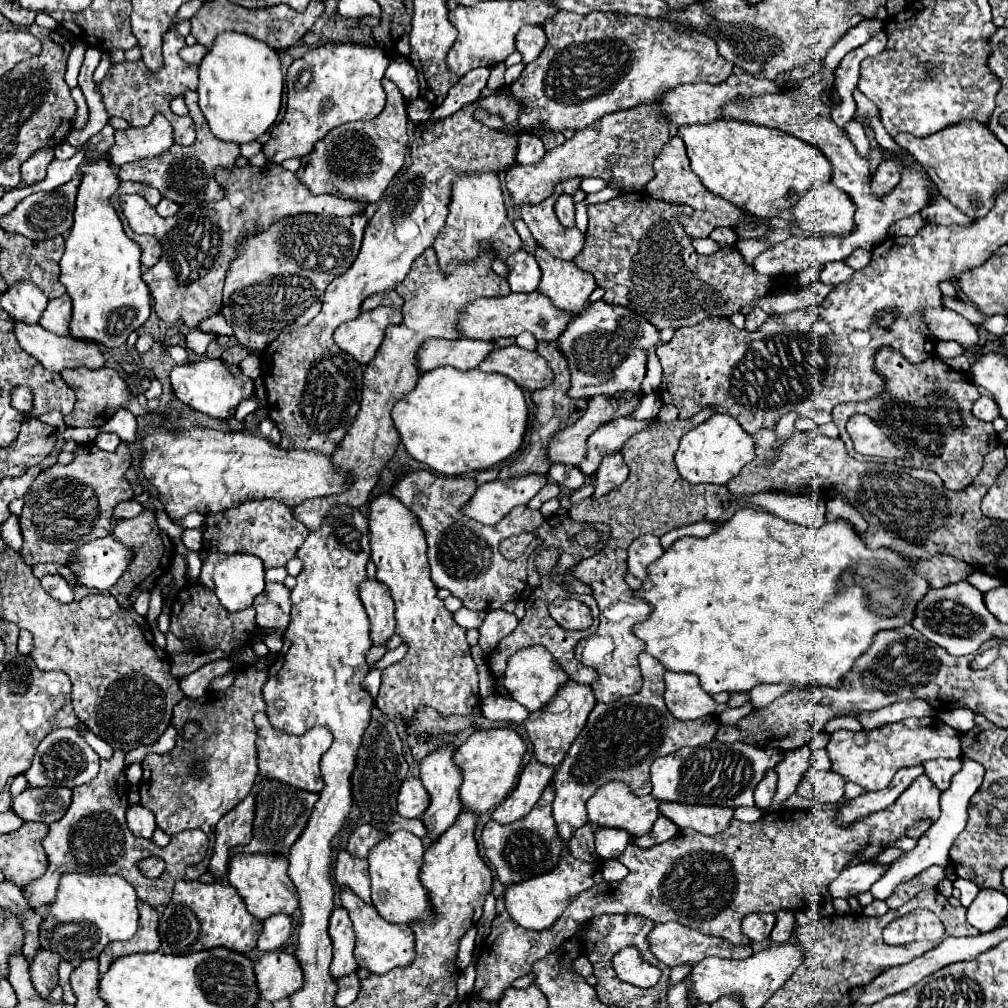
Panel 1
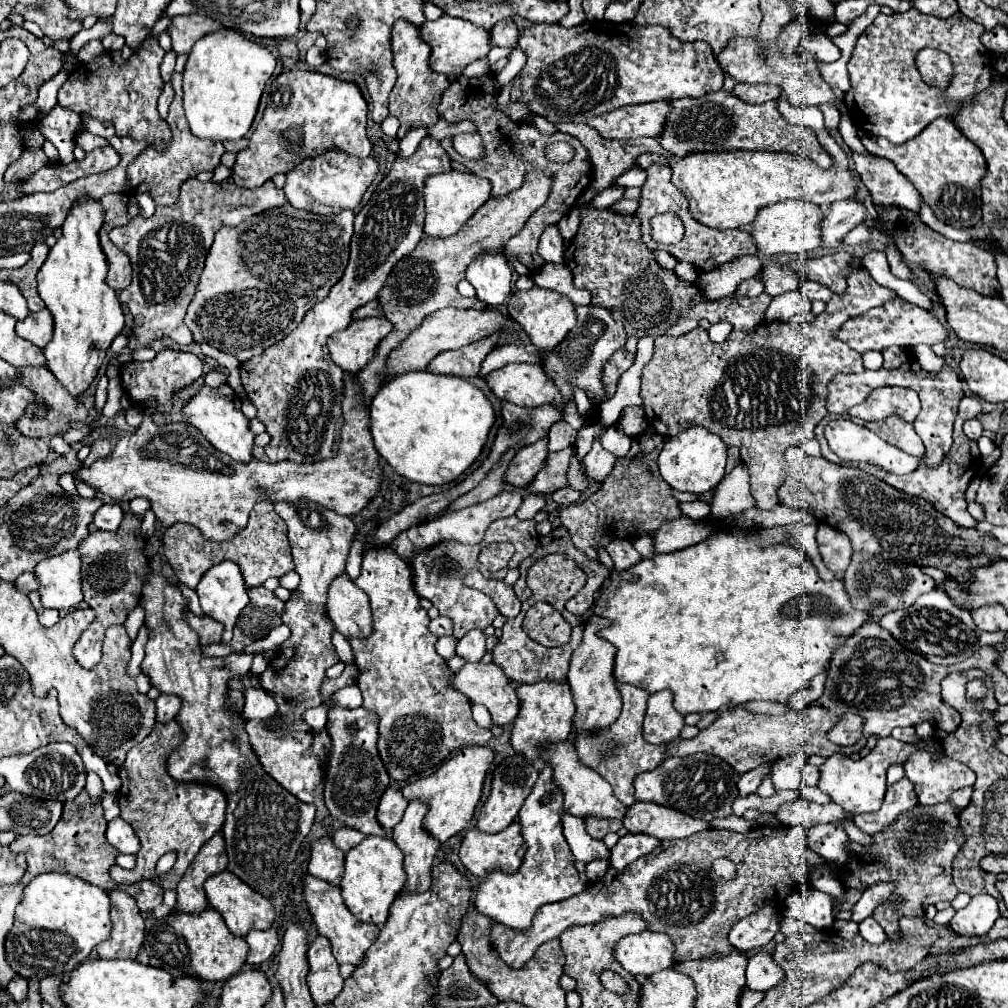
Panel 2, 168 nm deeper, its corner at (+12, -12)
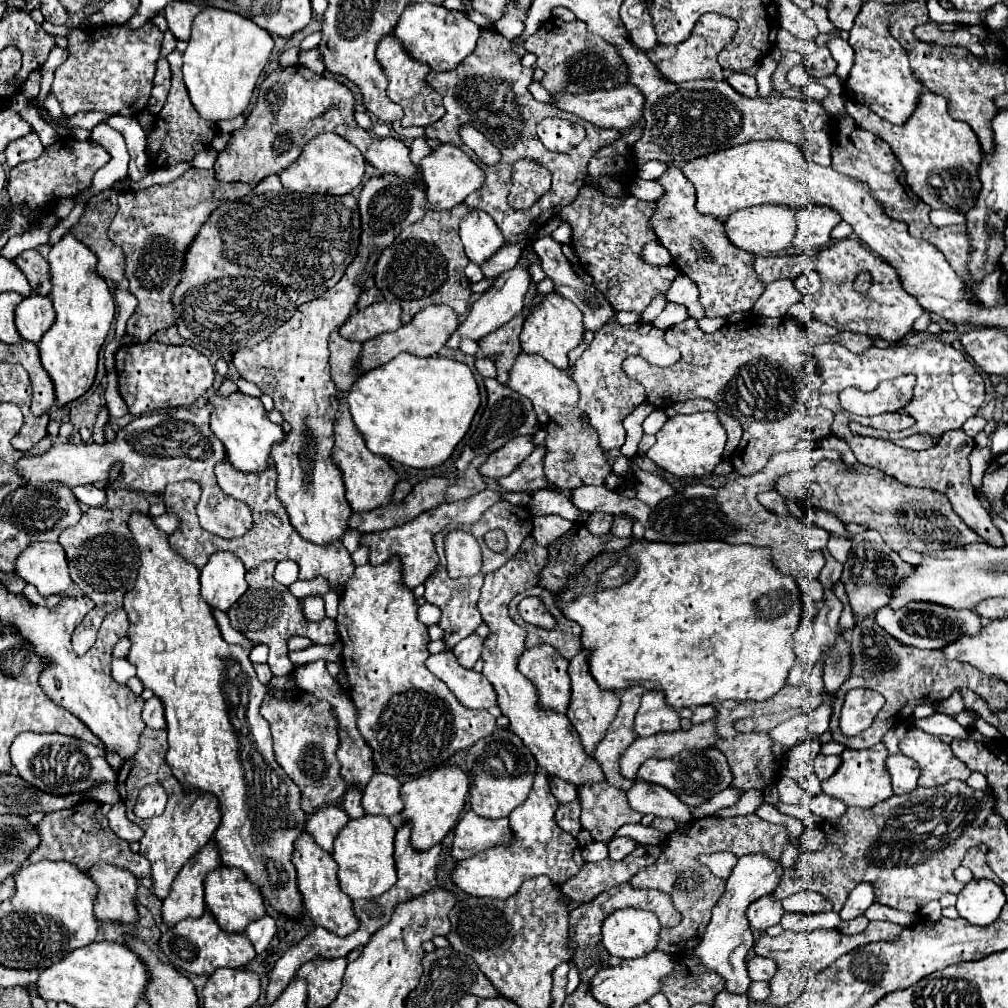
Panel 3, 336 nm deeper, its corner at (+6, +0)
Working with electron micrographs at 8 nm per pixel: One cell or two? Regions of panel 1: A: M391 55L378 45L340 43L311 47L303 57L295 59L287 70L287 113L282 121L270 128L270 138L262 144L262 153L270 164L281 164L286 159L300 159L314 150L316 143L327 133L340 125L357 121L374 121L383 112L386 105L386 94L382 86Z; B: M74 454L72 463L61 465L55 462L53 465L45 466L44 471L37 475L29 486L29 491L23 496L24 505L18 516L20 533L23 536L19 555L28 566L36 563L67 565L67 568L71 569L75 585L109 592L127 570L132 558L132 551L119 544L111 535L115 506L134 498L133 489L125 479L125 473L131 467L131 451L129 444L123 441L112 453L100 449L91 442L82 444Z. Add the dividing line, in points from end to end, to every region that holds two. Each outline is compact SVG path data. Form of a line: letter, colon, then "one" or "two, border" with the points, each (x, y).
A: one
B: two, border (110, 534), (87, 540), (77, 546), (70, 553), (67, 564)

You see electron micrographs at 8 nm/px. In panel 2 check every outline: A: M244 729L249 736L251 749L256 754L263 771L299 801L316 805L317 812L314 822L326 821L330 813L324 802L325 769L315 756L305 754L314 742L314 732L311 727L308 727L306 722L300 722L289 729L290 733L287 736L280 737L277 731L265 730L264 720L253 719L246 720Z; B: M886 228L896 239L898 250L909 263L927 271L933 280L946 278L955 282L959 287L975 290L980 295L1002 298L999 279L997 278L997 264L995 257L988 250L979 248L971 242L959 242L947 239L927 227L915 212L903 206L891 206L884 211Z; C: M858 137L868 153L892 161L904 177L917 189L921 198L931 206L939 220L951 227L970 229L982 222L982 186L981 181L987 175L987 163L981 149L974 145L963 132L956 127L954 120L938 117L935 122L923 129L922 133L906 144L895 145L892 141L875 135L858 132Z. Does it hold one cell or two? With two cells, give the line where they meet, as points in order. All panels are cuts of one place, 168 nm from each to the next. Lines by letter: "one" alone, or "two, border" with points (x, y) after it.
A: one
B: one
C: one

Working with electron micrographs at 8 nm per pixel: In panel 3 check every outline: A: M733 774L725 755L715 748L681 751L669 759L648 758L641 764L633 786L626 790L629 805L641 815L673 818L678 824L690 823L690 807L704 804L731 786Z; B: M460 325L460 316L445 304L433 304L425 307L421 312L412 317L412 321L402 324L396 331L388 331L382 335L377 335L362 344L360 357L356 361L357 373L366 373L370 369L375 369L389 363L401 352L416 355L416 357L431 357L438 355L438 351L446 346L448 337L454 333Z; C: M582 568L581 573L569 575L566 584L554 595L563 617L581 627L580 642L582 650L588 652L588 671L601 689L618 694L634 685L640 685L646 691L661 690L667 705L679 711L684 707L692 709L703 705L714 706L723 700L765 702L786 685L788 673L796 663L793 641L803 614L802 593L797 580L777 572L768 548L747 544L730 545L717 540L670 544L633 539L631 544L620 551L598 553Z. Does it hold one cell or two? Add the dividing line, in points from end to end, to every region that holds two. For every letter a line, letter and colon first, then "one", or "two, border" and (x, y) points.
A: two, border (637, 778), (664, 786), (682, 802), (690, 806)
B: one
C: one

